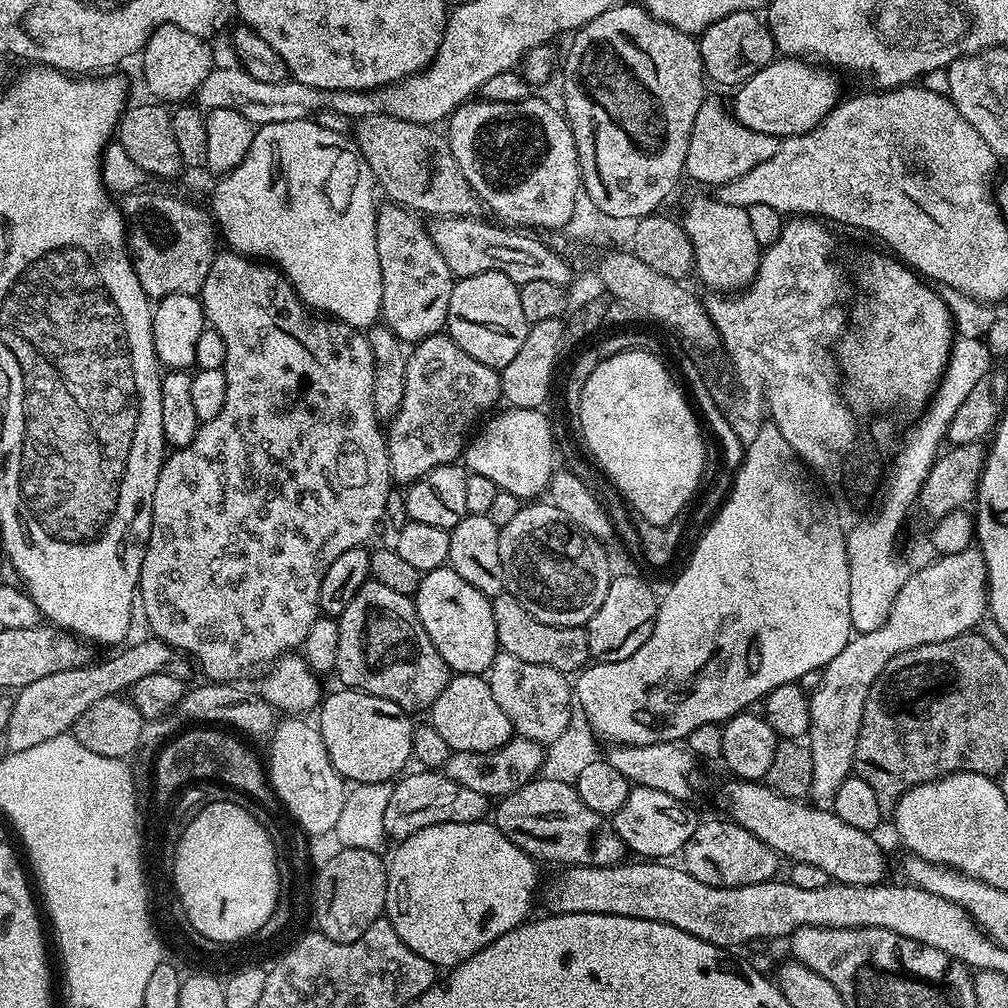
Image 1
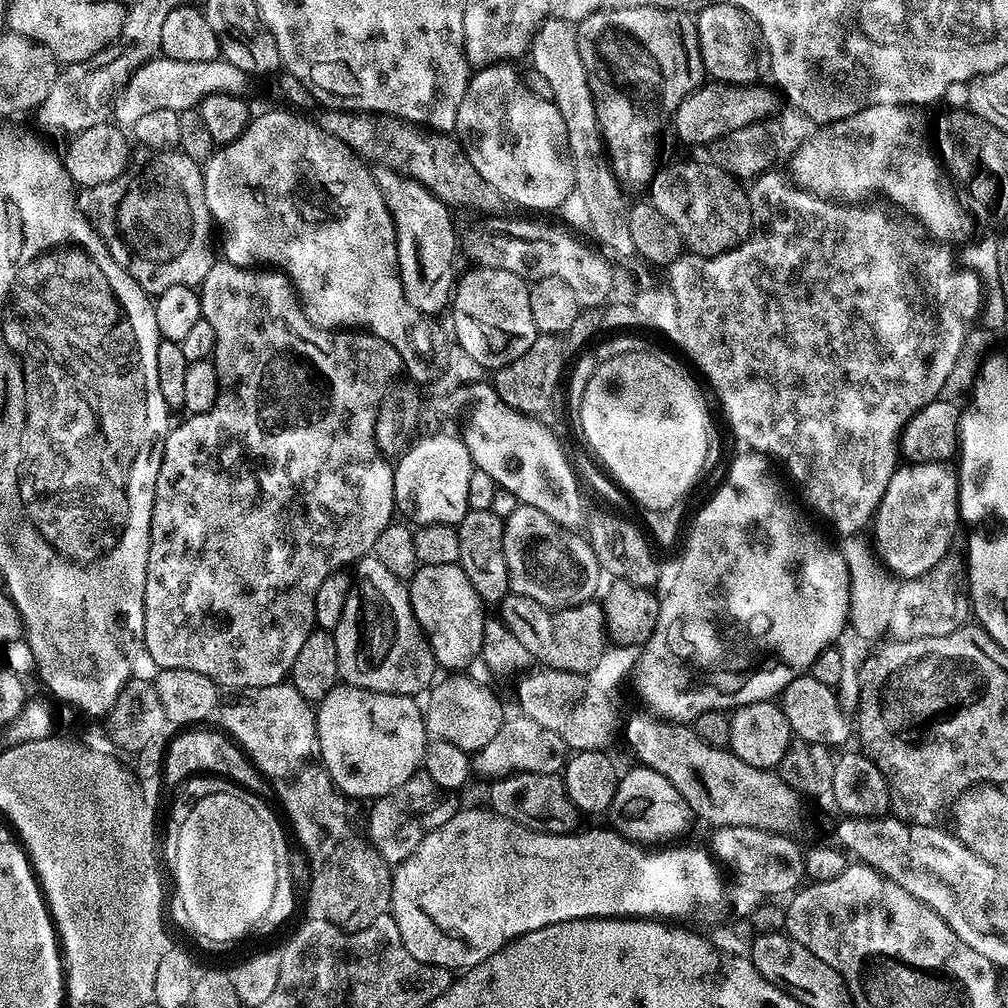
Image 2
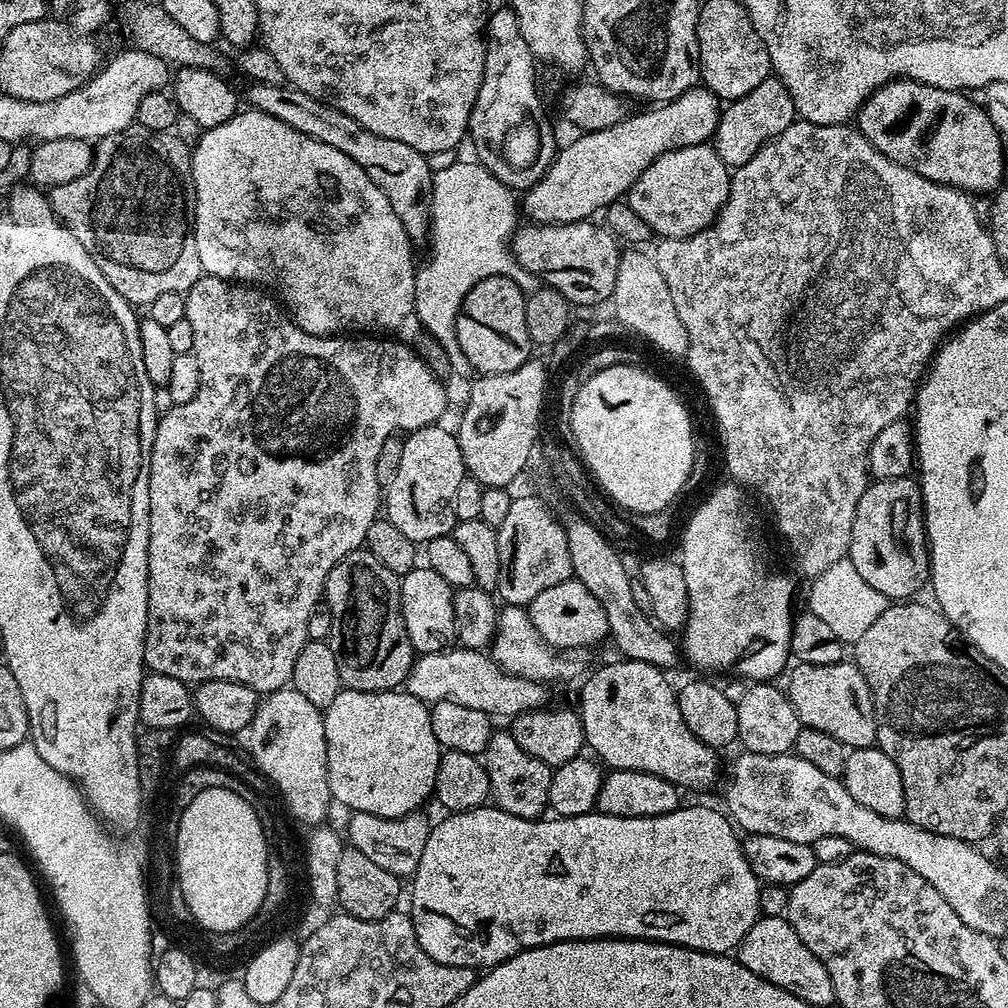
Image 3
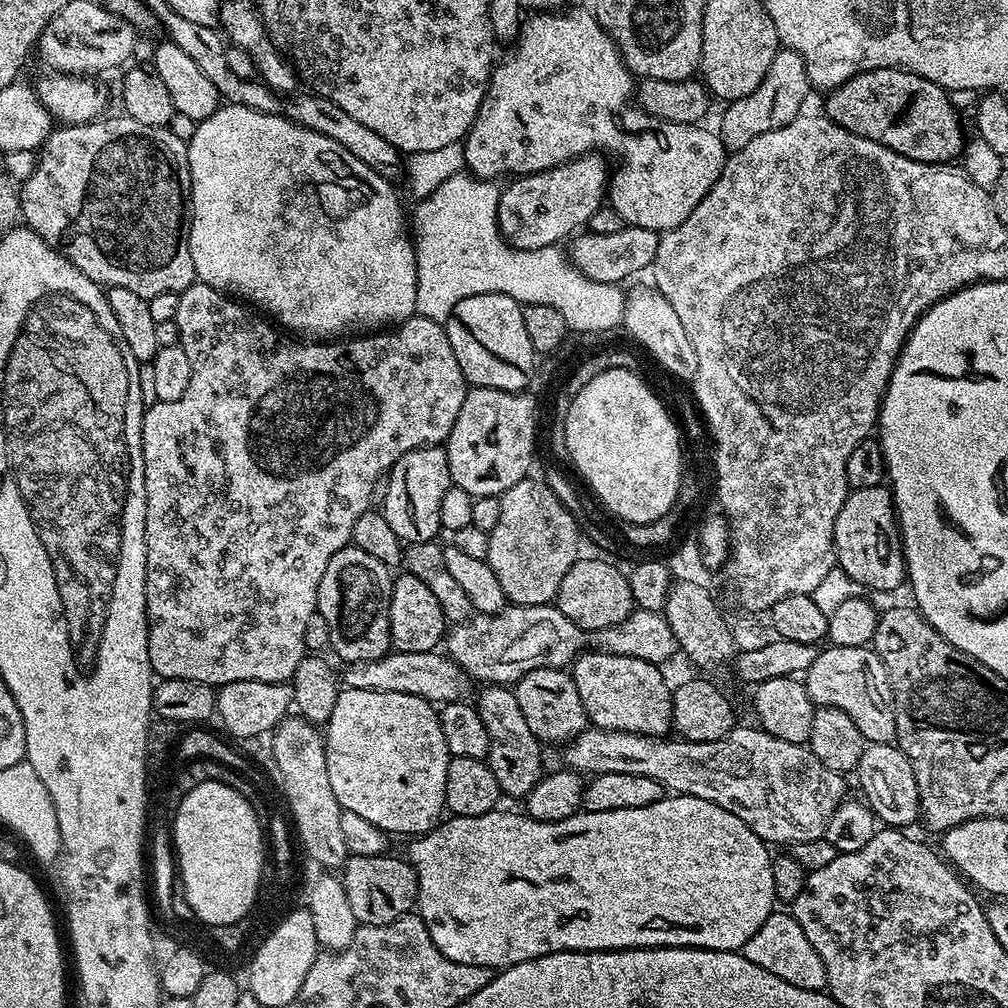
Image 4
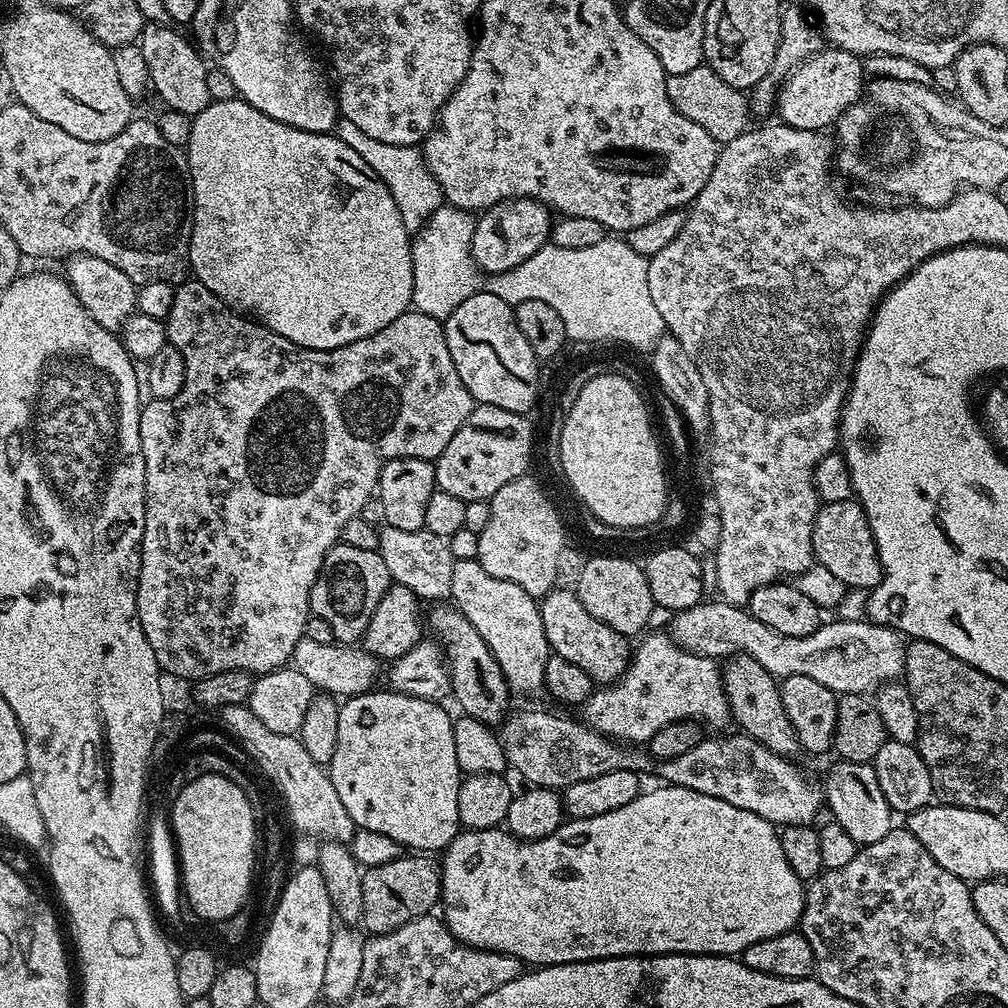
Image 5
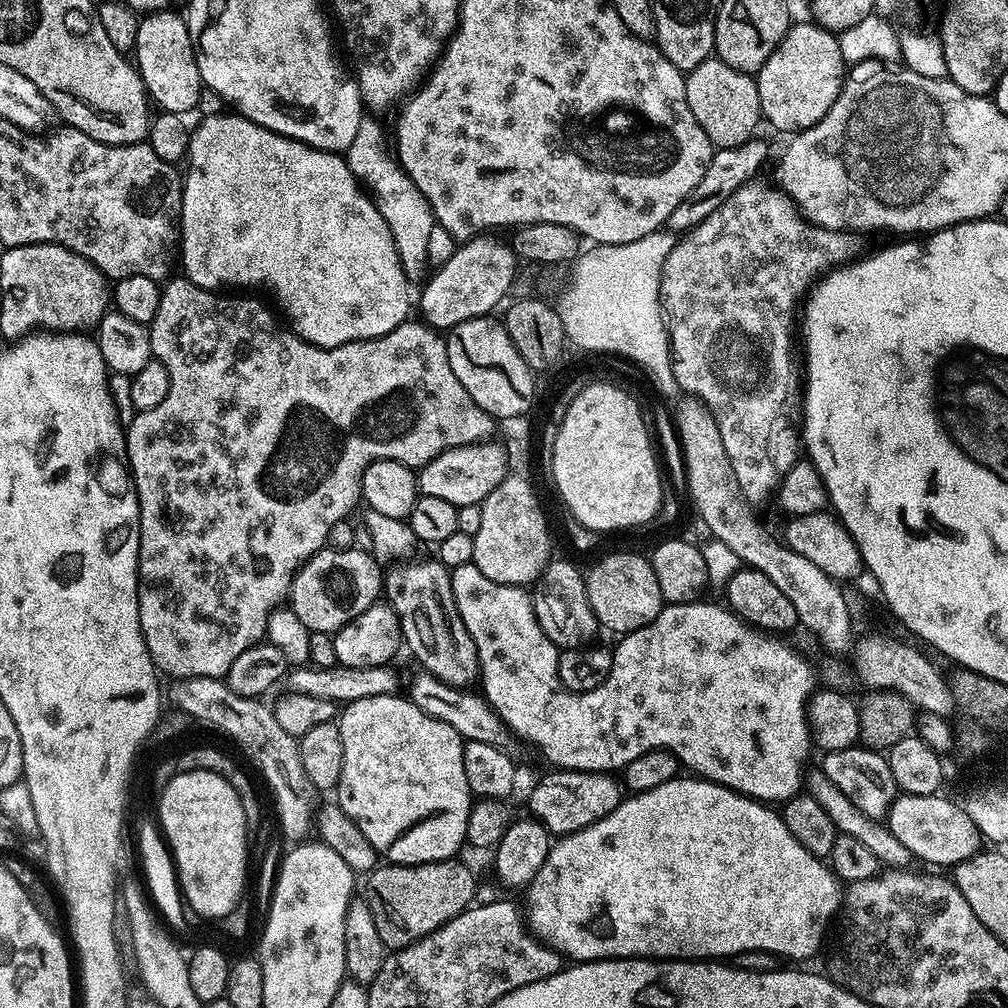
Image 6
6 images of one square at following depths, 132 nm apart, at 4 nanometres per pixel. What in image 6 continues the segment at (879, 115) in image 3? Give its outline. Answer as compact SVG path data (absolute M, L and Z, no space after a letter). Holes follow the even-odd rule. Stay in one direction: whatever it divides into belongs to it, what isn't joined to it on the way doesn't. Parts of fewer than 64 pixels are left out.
M815 22L793 23L788 33L778 42L774 54L766 58L754 79L758 86L760 115L780 132L804 132L822 119L834 106L844 85L846 63L840 41Z

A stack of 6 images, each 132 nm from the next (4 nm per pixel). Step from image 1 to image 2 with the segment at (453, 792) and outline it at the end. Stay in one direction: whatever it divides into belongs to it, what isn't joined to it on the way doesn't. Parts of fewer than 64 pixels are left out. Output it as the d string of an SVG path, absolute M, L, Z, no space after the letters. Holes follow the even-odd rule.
M422 770L410 777L406 783L390 794L381 796L379 800L371 801L368 812L368 833L367 839L382 854L382 858L388 865L401 864L438 826L450 822L458 810L457 797L453 793L445 792Z

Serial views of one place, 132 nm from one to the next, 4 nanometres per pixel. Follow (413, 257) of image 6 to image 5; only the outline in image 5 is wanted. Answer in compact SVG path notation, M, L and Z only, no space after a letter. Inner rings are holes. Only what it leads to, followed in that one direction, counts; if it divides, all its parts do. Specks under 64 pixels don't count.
M344 117L337 119L334 134L356 154L361 155L366 164L386 182L395 205L398 206L399 214L402 215L403 224L410 232L419 231L429 220L430 214L443 207L444 193L438 186L437 180L430 174L423 151L419 147L393 146L390 143L380 142L364 134L354 122Z

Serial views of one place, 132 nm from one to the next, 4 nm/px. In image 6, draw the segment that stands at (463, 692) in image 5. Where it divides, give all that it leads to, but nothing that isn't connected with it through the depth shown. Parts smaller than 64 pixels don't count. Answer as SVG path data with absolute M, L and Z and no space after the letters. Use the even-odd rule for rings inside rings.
M429 558L425 564L400 564L387 569L382 580L382 592L387 603L398 614L400 635L412 656L421 664L423 671L437 676L451 688L467 689L477 683L480 674L478 650L466 622L458 614L452 589L452 573L439 560Z

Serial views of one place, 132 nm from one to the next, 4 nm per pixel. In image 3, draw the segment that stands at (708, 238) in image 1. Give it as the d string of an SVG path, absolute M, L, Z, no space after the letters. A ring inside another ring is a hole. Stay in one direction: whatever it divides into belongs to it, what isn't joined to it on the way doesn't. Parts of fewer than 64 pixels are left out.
M711 143L686 146L662 154L632 183L626 193L628 205L651 226L657 237L686 238L710 228L728 197L730 169L718 158Z

